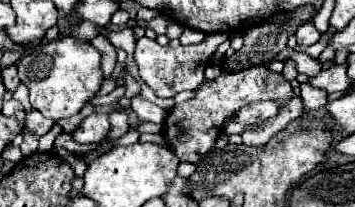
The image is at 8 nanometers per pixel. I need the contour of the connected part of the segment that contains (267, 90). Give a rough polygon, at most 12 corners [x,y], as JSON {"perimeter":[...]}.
{"perimeter":[[266,66],[202,82],[164,120],[168,148],[200,162],[234,110],[294,96]]}

